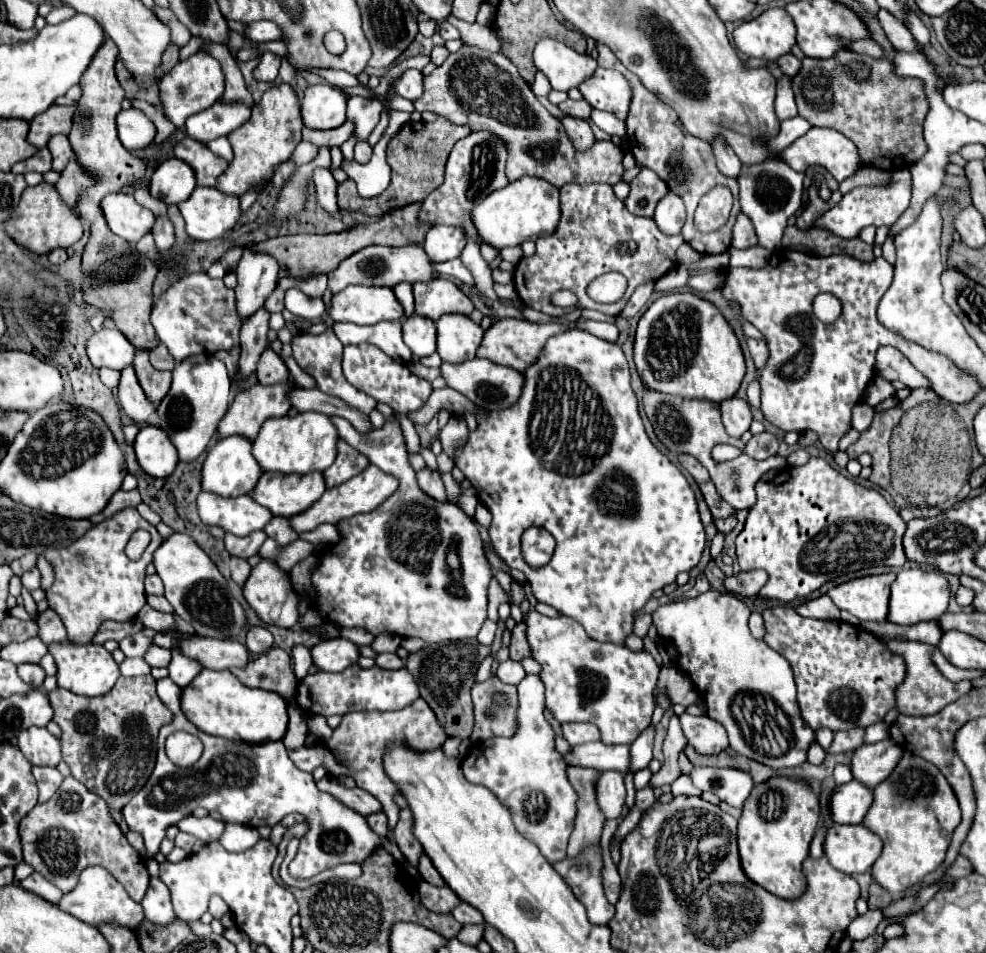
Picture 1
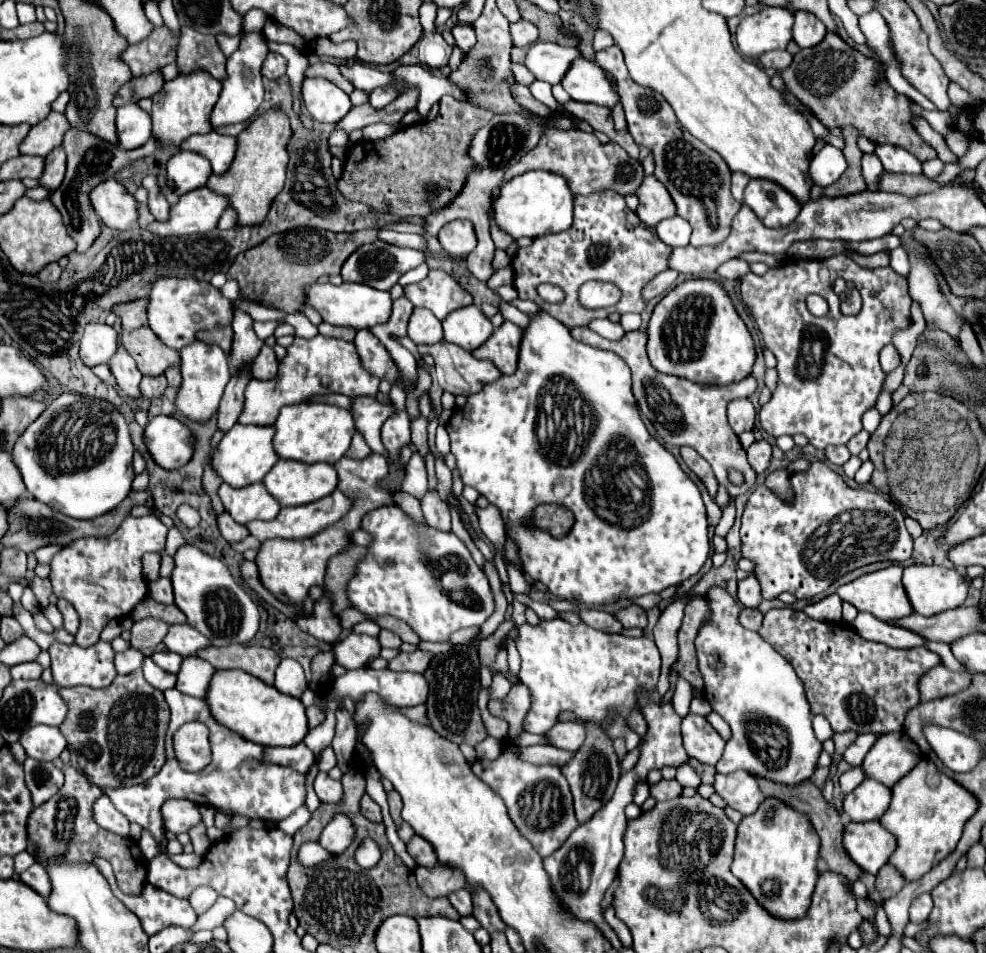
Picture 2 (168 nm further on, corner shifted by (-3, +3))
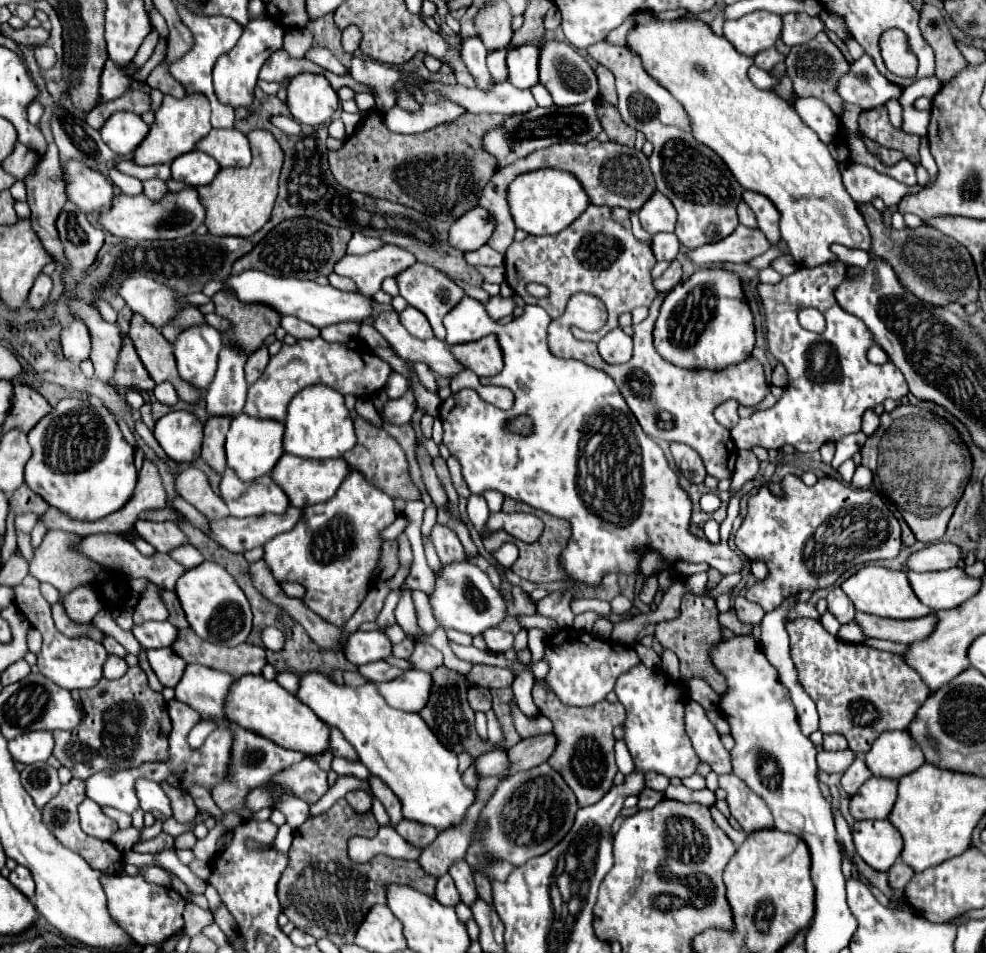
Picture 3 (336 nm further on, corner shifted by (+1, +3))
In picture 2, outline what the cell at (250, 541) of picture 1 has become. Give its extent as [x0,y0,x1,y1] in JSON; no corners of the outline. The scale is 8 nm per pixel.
[218,513,248,543]

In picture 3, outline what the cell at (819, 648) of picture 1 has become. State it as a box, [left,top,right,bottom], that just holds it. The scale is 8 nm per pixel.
[786,619,930,755]

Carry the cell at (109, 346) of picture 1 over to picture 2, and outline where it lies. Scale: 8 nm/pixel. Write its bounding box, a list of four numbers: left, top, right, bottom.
[80,325,120,367]

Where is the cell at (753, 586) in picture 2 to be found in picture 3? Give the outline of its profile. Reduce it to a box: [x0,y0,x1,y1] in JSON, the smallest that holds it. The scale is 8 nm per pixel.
[734,595,764,625]

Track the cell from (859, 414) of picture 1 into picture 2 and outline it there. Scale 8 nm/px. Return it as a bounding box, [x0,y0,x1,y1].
[862,407,880,433]

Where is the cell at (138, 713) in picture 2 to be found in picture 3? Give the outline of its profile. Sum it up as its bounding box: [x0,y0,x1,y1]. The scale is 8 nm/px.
[54,665,172,779]

